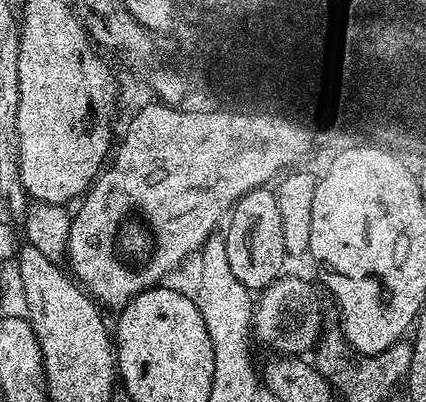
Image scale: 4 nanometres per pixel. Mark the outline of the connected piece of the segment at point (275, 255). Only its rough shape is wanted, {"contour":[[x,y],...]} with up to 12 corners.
{"contour":[[275,192],[232,206],[223,238],[230,271],[267,289],[288,257]]}

